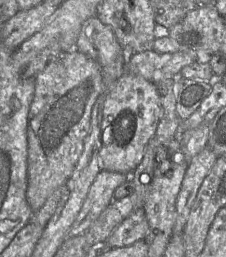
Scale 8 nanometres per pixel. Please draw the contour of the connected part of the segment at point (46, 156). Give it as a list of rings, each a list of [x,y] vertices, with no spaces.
[[[78,50],[53,58],[35,78],[35,95],[28,115],[28,186],[27,201],[33,212],[39,210],[47,198],[66,185],[84,148],[90,130],[92,107],[103,90],[101,69],[96,61]]]

